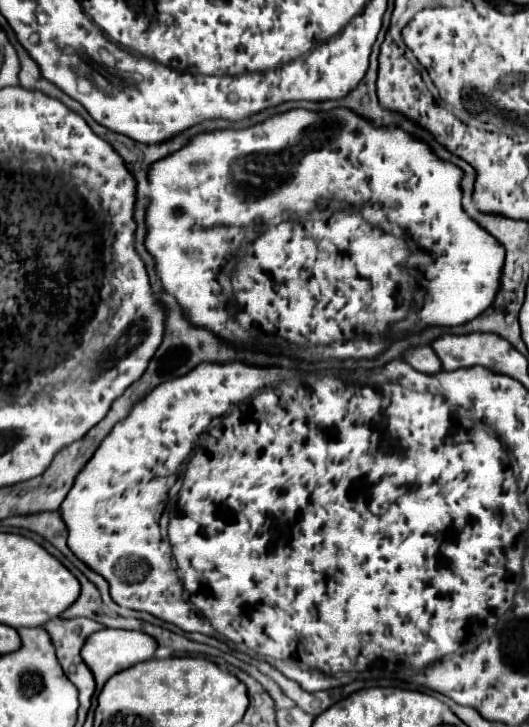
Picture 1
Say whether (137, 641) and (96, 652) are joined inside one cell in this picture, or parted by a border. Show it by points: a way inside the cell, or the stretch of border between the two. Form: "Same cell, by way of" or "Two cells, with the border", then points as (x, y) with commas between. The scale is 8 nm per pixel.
Same cell, by way of (111, 655)

